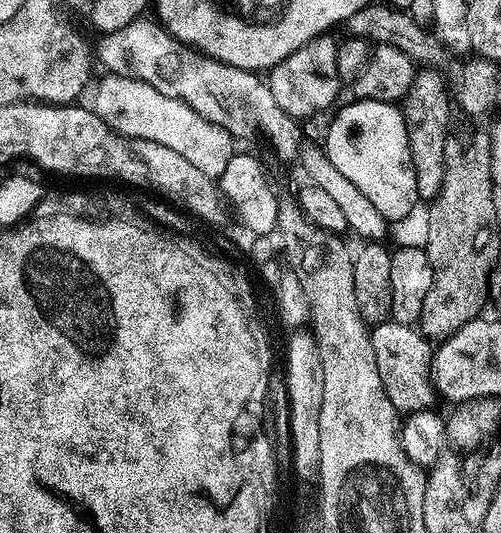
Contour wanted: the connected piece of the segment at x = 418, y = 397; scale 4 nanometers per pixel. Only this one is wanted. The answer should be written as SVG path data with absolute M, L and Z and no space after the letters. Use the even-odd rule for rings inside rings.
M392 319L379 322L371 328L371 341L381 382L384 383L385 393L392 400L395 410L427 410L426 407L436 401L430 376L430 361L434 350L431 342L415 326L396 324Z

